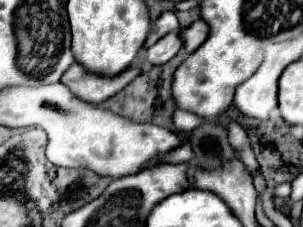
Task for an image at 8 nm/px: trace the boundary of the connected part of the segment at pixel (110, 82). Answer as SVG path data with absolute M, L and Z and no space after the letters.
M73 64L65 76L63 76L63 84L75 92L75 96L79 96L81 100L87 100L91 104L99 104L103 100L107 100L109 96L115 96L117 92L121 92L129 82L133 82L137 76L141 74L141 68L127 68L123 72L119 72L117 76L101 76L101 74L93 74L87 72L81 64Z

